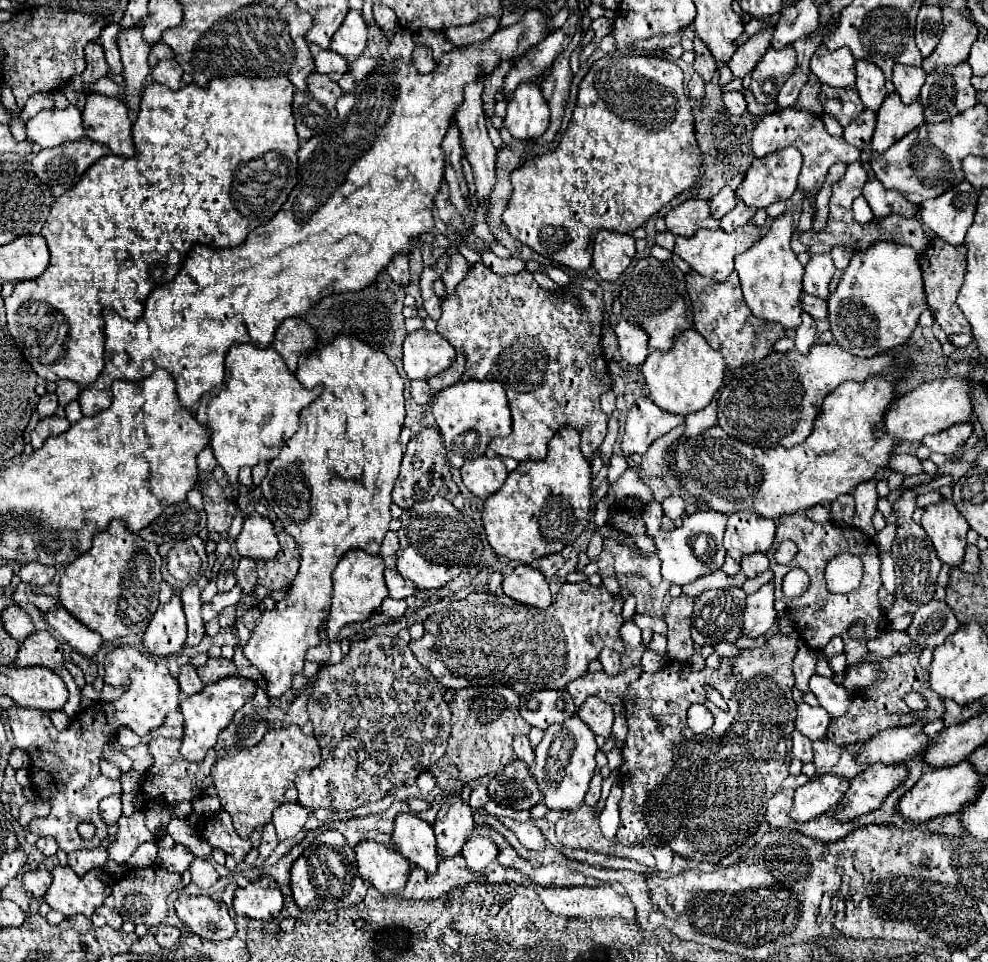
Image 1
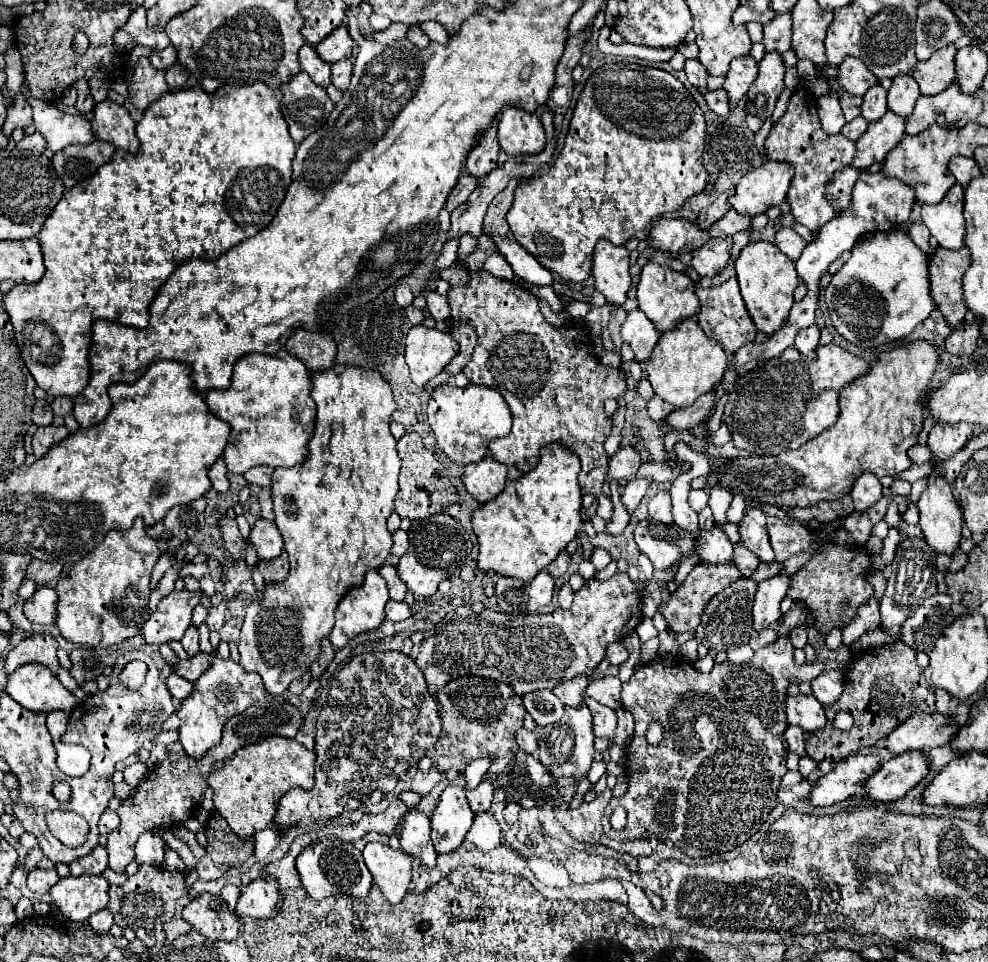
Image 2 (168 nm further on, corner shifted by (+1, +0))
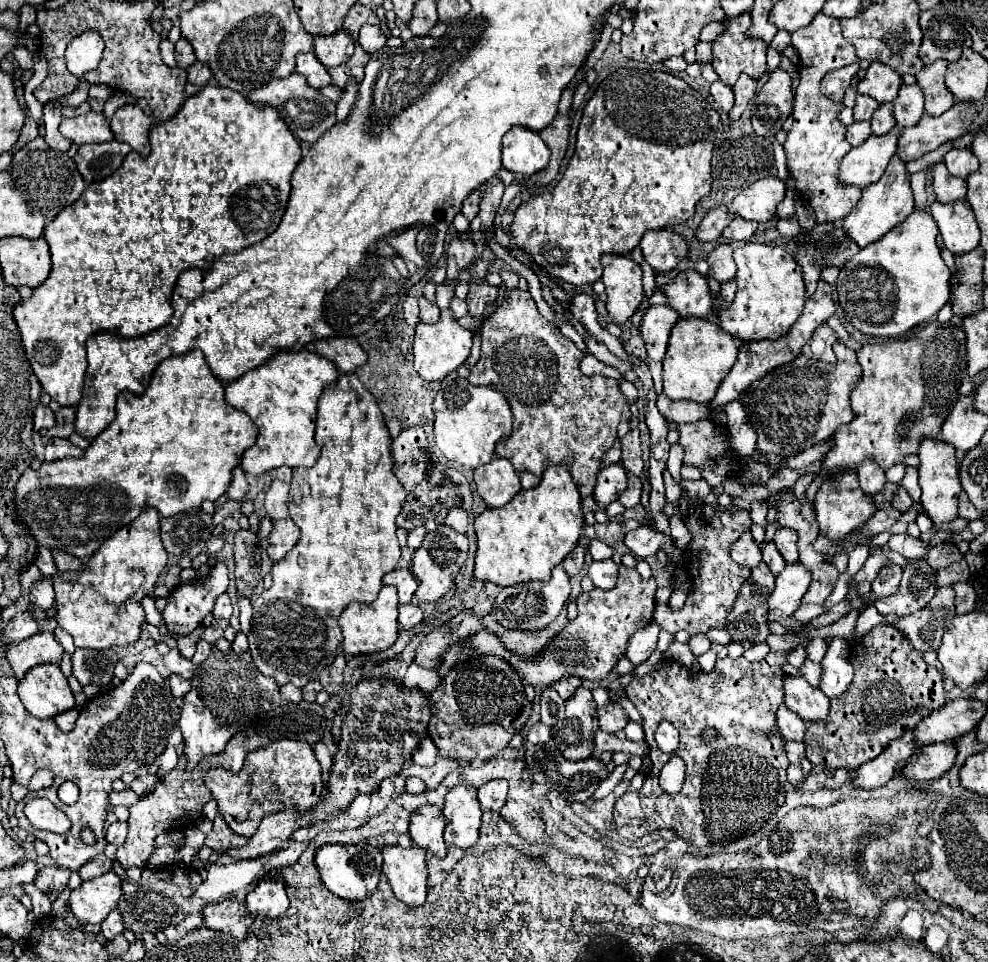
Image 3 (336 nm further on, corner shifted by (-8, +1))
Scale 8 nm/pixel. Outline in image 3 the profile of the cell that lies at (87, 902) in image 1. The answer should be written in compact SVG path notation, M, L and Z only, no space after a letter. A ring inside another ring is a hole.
M110 870L98 878L86 880L70 894L70 910L80 924L100 924L118 906L122 880Z

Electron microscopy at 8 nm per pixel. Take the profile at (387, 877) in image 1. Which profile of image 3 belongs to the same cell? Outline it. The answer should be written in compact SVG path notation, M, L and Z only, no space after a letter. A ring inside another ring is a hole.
M386 846L382 848L384 858L384 876L388 878L394 894L408 906L420 906L426 900L426 850L422 848L402 848Z

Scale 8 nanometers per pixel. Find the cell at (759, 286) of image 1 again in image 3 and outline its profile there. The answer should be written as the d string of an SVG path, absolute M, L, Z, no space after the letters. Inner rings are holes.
M746 242L734 250L738 266L738 292L728 312L720 314L720 326L734 338L742 340L778 340L802 314L804 280L794 256L782 248L772 248L760 242Z

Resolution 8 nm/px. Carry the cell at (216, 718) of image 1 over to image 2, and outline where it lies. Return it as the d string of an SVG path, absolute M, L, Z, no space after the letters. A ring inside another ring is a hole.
M205 625L199 627L199 635L201 635L201 639L199 639L201 651L213 653L215 661L193 683L193 693L181 703L181 709L177 711L177 715L181 719L179 741L181 741L183 749L185 749L185 753L189 757L193 757L193 759L201 759L211 747L219 745L221 729L223 729L223 725L231 717L243 713L251 705L255 705L255 707L269 707L275 701L275 697L271 697L265 691L265 687L261 685L261 677L257 677L257 673L247 673L239 663L235 663L231 659L225 661L225 659L221 659L217 655L217 651L209 643L209 631L205 629Z

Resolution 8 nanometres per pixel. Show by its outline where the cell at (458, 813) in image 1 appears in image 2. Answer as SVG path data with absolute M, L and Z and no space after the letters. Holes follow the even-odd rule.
M447 787L431 815L431 839L437 853L449 853L457 849L473 823L473 811L469 809L463 787Z

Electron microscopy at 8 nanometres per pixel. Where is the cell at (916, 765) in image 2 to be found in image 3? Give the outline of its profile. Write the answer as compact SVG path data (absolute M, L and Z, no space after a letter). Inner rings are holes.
M942 742L942 744L928 744L920 746L916 756L912 756L906 766L902 768L900 776L906 780L916 780L916 782L928 782L936 780L938 776L944 776L956 758L956 746L954 742ZM916 758L916 766L914 766Z

